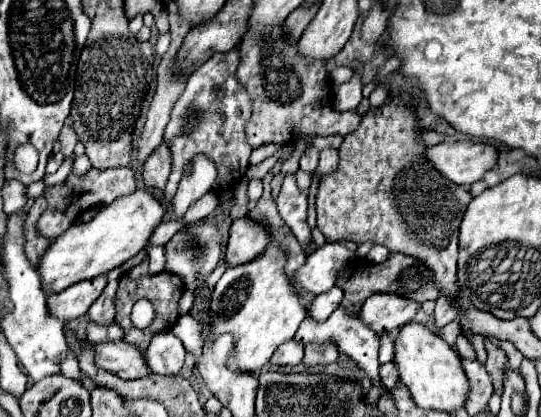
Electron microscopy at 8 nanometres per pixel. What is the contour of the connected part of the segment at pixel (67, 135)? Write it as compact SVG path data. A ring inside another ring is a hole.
M63 126L61 134L59 134L59 142L61 142L61 154L63 154L65 158L71 158L71 156L73 156L75 146L79 142L73 127Z

